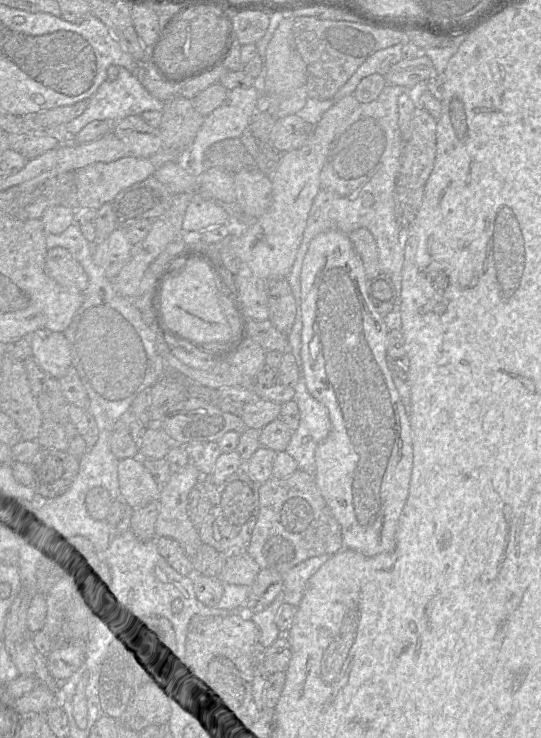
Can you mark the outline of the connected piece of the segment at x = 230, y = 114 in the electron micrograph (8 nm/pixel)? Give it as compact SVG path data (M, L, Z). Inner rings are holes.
M234 88L228 91L225 100L215 110L205 116L202 125L196 133L190 145L188 173L196 178L200 178L203 171L203 160L206 150L215 142L228 139L239 138L243 131L249 127L252 116L256 112L259 92L254 88Z

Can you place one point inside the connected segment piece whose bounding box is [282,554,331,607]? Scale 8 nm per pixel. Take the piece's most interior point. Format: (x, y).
(294, 580)

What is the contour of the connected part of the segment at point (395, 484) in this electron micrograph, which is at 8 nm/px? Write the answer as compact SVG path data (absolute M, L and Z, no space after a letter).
M328 230L316 235L309 243L300 273L301 286L301 376L308 392L326 407L331 422L328 436L317 446L315 451L316 471L314 479L331 514L341 527L344 548L354 550L371 557L390 552L396 545L396 532L401 512L405 506L412 474L413 448L410 421L393 383L387 366L387 329L383 317L374 309L367 298L367 277L360 256L355 251L347 234L339 230Z

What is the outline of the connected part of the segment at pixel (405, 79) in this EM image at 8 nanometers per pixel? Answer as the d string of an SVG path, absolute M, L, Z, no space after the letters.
M422 54L421 56L404 60L391 67L386 78L386 85L403 86L411 88L420 81L427 81L437 76L432 60Z

